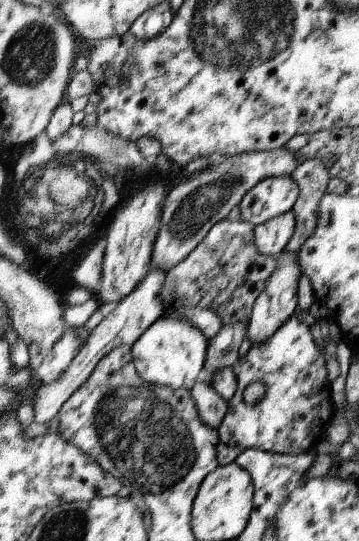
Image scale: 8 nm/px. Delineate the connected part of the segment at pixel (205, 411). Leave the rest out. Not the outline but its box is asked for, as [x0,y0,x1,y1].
[190,378,228,429]

